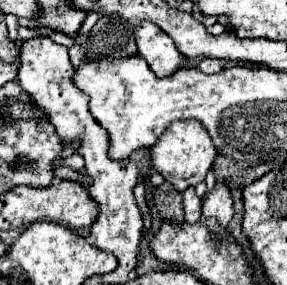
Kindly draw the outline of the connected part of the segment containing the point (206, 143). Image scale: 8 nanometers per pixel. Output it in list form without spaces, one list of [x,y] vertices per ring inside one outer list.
[[[173,121],[167,131],[157,139],[157,143],[151,147],[151,165],[177,189],[185,191],[191,185],[197,185],[205,179],[207,171],[211,169],[213,161],[217,157],[215,145],[207,133],[207,129],[195,121]]]

